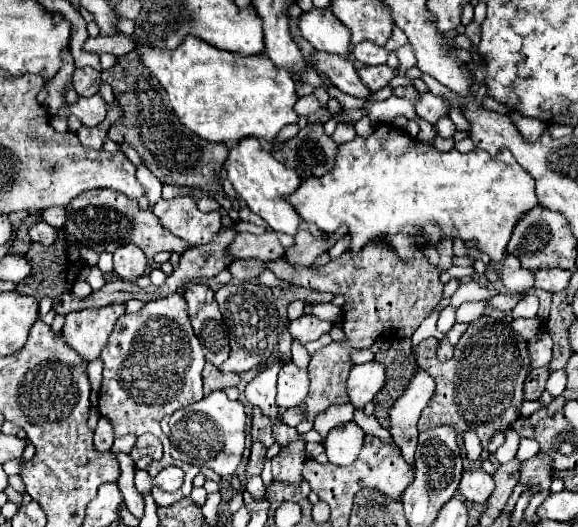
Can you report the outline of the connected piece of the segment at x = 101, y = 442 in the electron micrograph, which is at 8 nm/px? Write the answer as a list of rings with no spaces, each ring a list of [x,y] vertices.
[[[101,416],[99,424],[95,428],[95,448],[101,450],[101,452],[111,450],[111,446],[113,446],[115,434],[113,434],[113,424],[109,424],[109,422],[111,420],[107,416]]]

